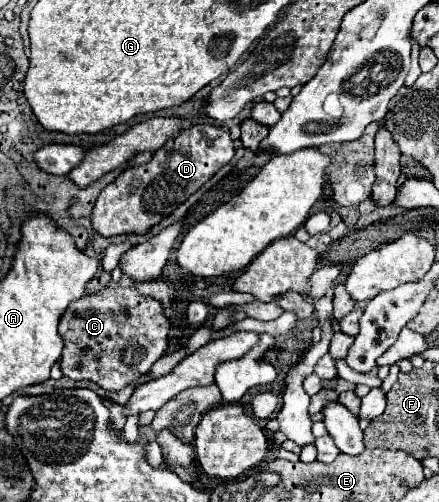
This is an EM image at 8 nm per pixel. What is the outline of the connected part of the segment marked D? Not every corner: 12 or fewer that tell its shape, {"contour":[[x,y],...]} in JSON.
{"contour":[[193,125],[95,201],[103,237],[145,235],[235,155]]}

